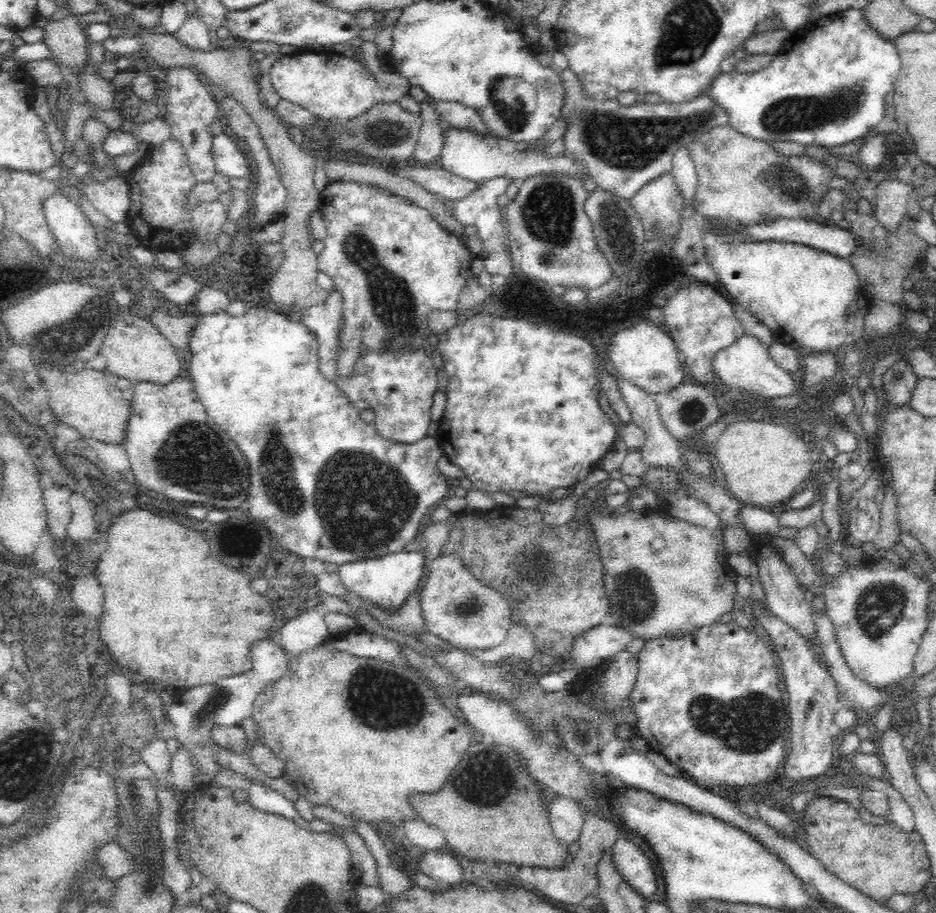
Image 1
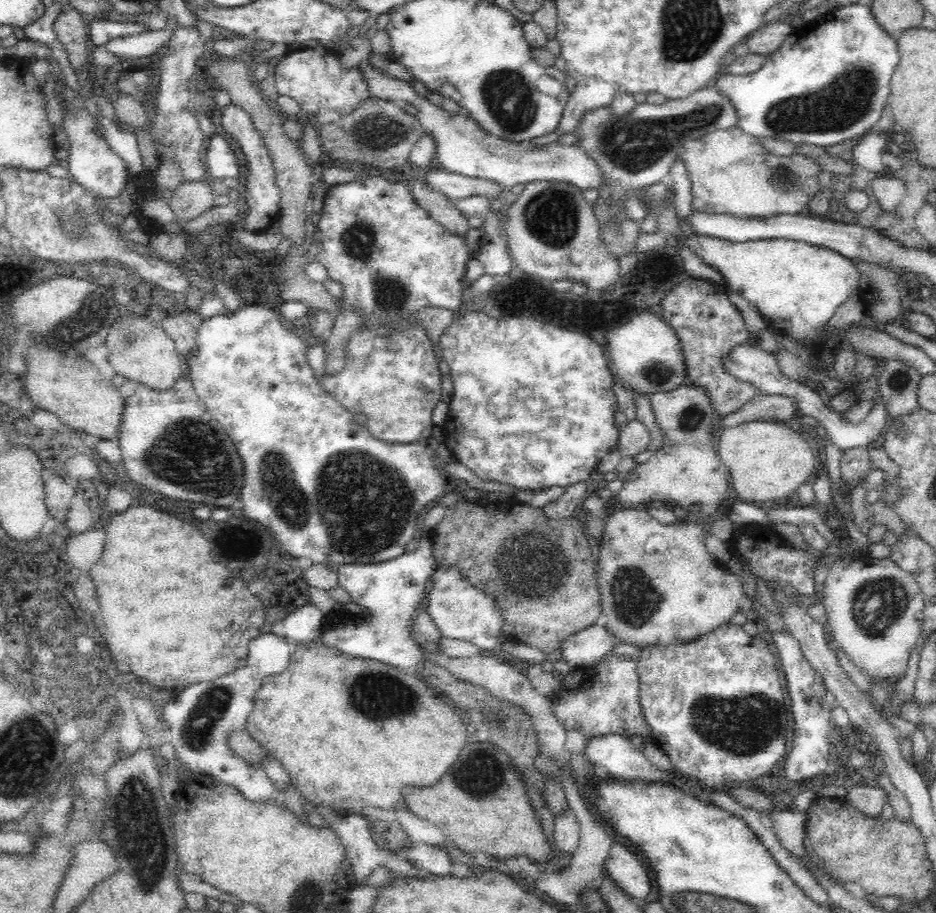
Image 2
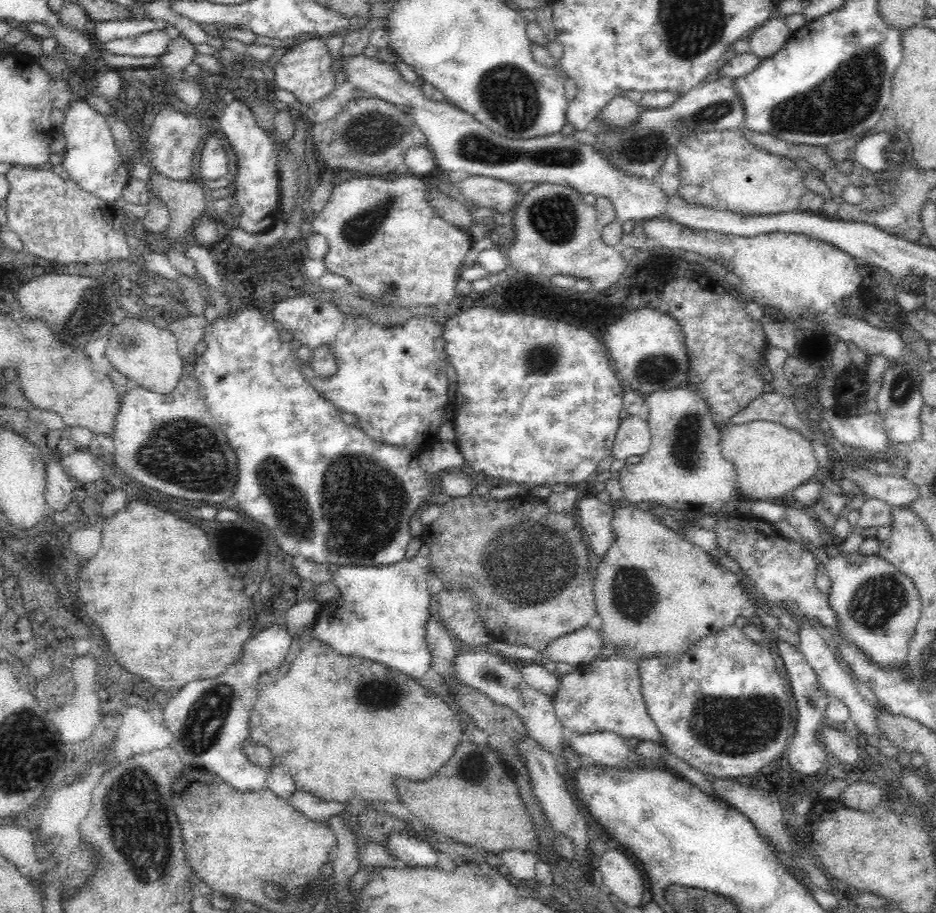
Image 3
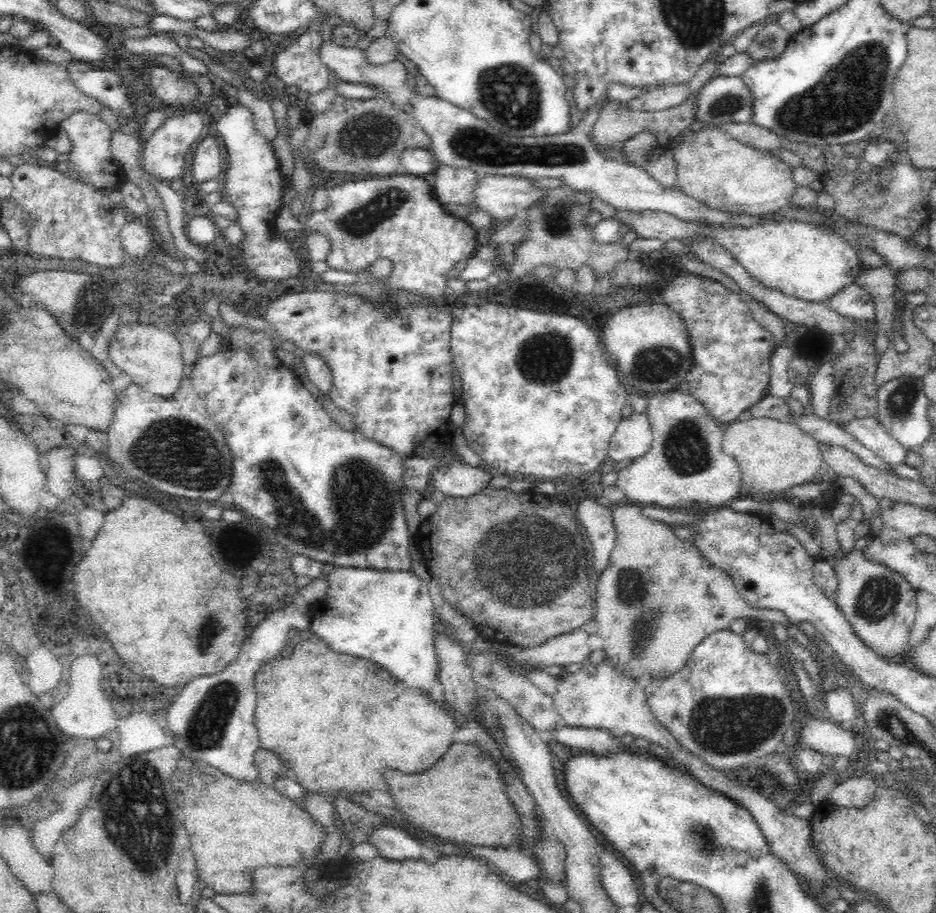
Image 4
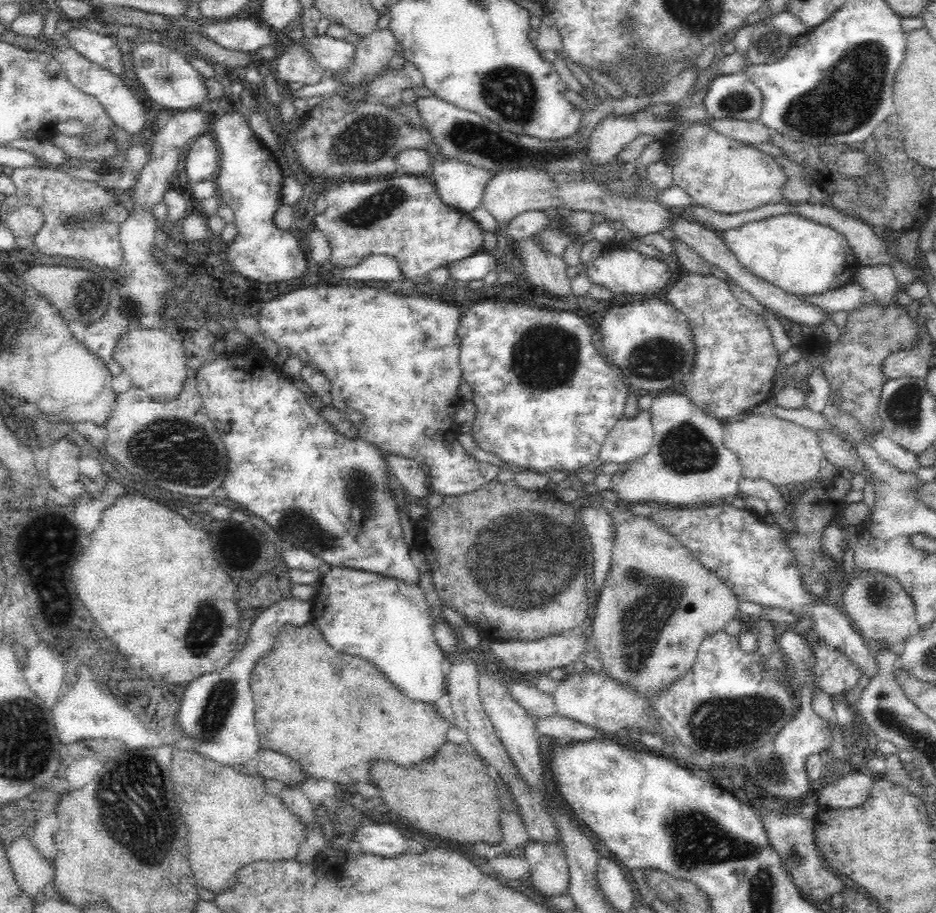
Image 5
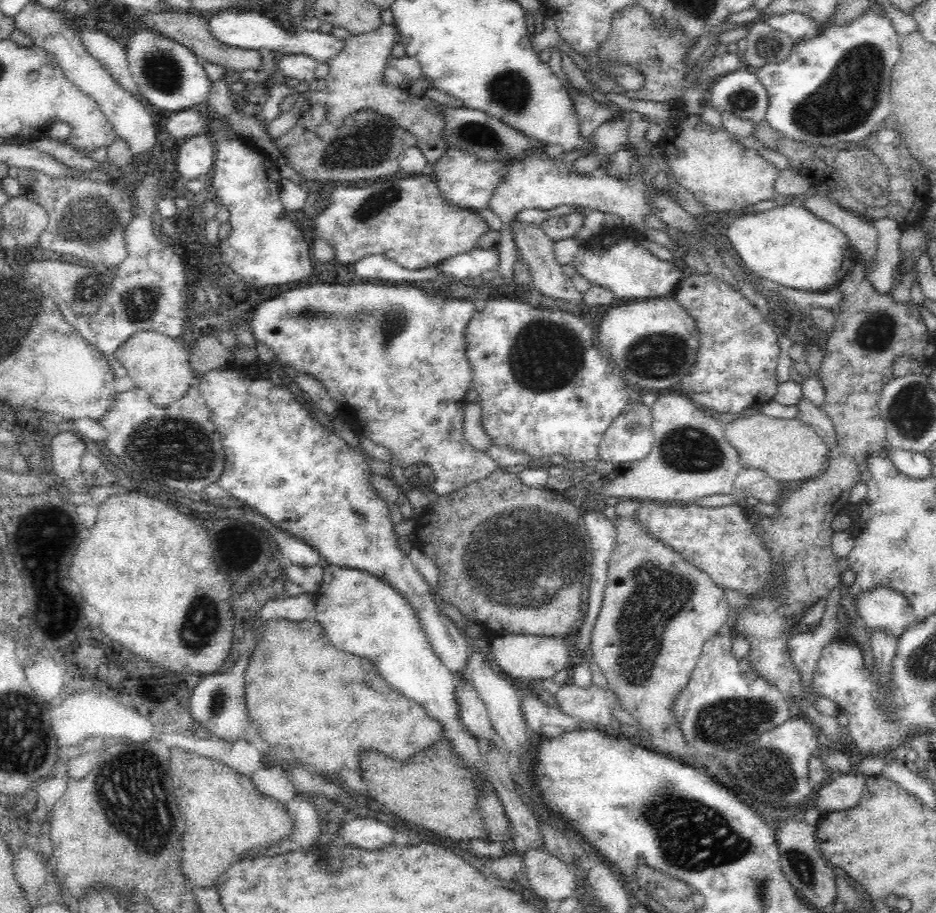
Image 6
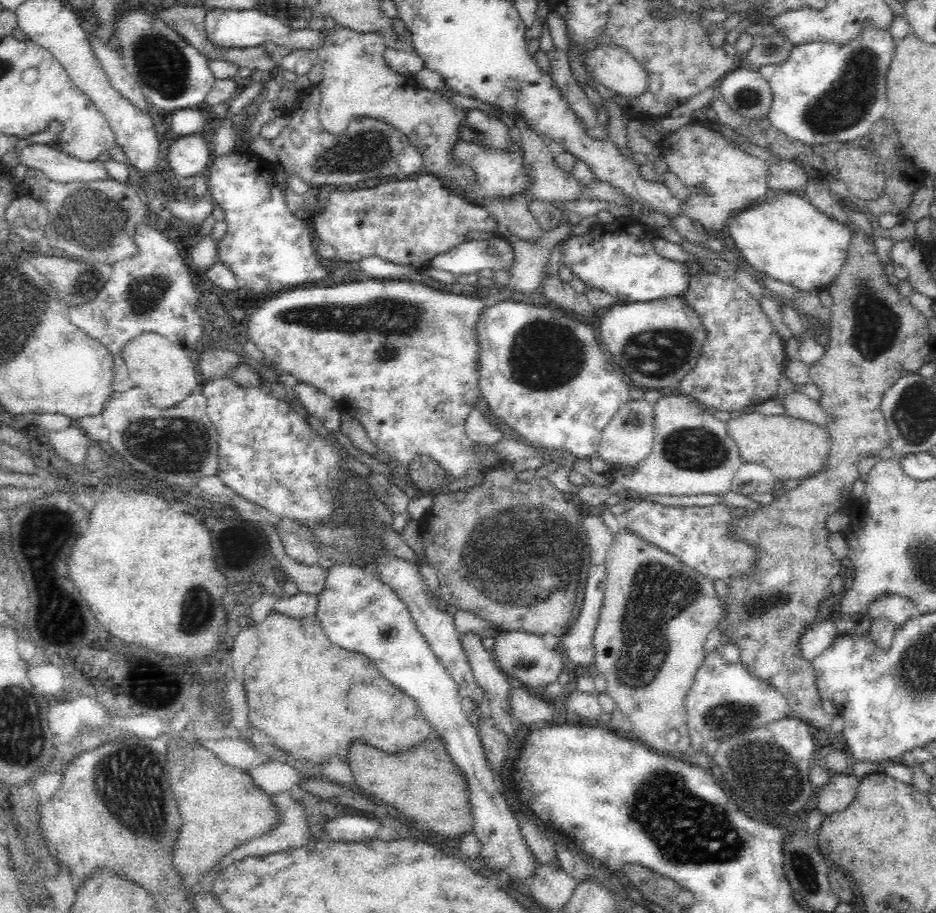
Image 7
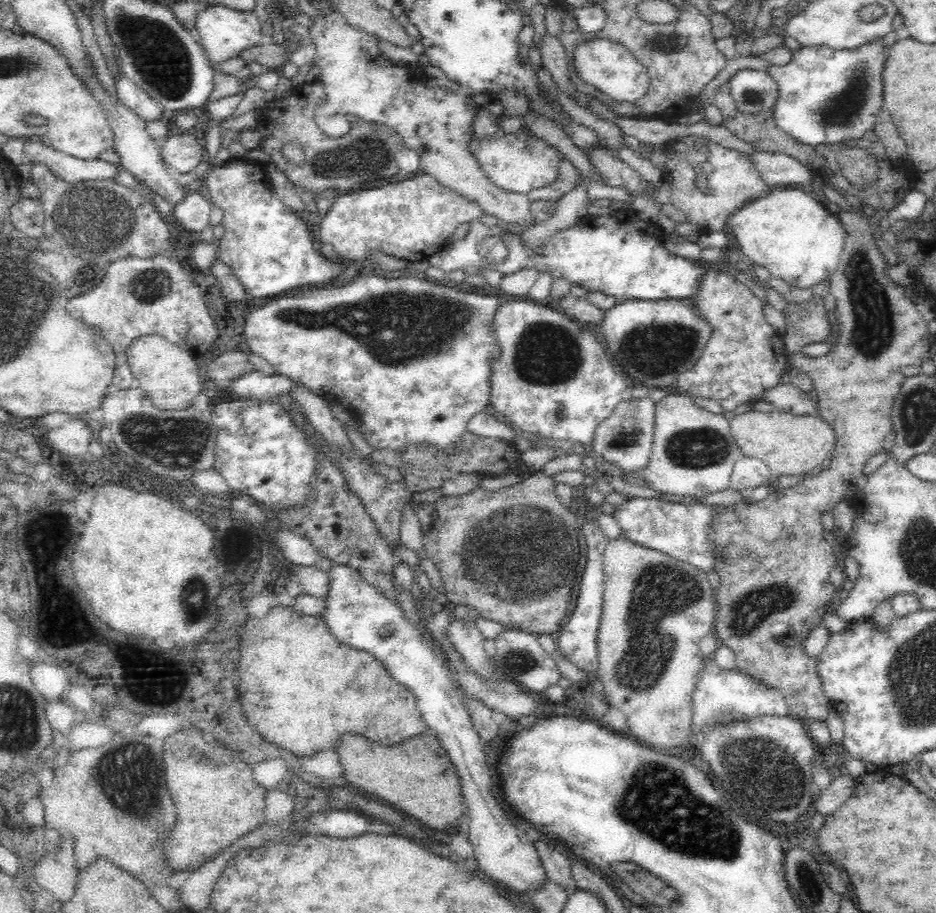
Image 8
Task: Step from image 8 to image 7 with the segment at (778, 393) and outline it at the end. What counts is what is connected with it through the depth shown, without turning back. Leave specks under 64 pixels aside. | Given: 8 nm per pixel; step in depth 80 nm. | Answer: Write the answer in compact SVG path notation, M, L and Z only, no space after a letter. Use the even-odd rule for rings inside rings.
M797 388L783 399L773 398L782 403L786 415L827 428L828 417L819 401L800 393Z

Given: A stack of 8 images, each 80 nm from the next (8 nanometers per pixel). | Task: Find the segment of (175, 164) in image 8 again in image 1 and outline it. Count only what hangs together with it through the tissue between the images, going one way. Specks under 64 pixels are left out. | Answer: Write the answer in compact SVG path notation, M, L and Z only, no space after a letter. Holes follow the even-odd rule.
M229 131L216 135L212 143L212 157L216 170L234 178L254 175L246 156L242 153Z

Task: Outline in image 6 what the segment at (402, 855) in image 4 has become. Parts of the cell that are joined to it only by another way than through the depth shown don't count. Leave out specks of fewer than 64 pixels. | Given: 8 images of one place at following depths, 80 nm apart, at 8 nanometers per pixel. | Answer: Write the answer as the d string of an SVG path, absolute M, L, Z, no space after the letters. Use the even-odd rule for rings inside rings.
M357 817L342 823L338 830L339 841L349 842L352 846L366 850L380 850L394 845L396 831L372 817Z

